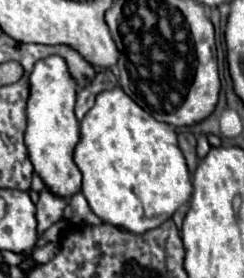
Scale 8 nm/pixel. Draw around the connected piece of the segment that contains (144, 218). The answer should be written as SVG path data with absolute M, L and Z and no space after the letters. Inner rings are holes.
M118 86L100 92L94 106L80 122L80 142L74 150L74 162L82 172L82 194L86 196L92 212L102 222L122 226L132 234L142 234L160 226L164 220L172 218L172 214L192 196L190 172L180 152L176 130L164 122L154 120Z

